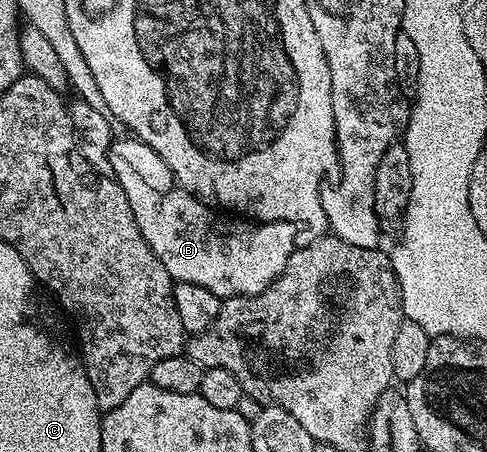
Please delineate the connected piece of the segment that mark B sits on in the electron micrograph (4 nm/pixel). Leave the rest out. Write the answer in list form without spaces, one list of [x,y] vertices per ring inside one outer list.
[[[116,153],[111,160],[112,175],[126,193],[130,209],[134,209],[134,221],[138,221],[142,237],[176,283],[202,285],[222,301],[233,295],[261,295],[284,272],[286,261],[297,250],[297,228],[290,223],[245,221],[221,213],[183,189],[159,191],[144,180],[145,172],[128,155]]]

